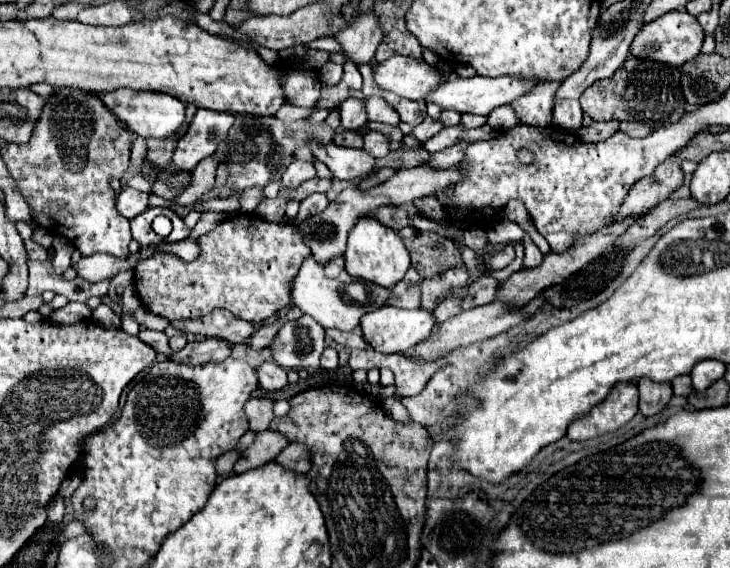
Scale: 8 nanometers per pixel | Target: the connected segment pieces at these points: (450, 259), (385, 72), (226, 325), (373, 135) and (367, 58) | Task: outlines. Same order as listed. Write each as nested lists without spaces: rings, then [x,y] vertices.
[[[404,227],[402,231],[398,231],[398,235],[410,251],[412,267],[418,271],[420,277],[434,277],[442,273],[442,269],[462,265],[458,247],[438,233]]]
[[[394,55],[384,63],[376,63],[374,81],[380,89],[392,91],[400,97],[422,101],[430,89],[434,91],[442,81],[442,71],[422,59]]]
[[[216,309],[214,313],[208,313],[206,317],[174,321],[172,325],[176,329],[182,329],[184,333],[218,337],[218,339],[226,339],[230,343],[244,343],[256,331],[252,323],[248,323],[240,317],[234,317],[230,311],[222,311],[222,309]]]
[[[368,131],[364,135],[364,149],[374,157],[384,157],[390,153],[390,137],[380,131]]]
[[[370,9],[366,13],[360,13],[358,19],[354,19],[348,27],[344,27],[336,39],[344,47],[346,59],[352,59],[358,63],[370,63],[374,59],[374,53],[378,45],[382,43],[384,31],[378,25],[376,13]]]

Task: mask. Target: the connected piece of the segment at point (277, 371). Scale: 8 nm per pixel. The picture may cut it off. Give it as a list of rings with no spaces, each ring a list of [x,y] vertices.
[[[264,361],[258,369],[256,369],[256,375],[258,375],[258,383],[262,389],[266,391],[278,391],[282,387],[288,385],[288,379],[286,379],[286,369],[276,365],[274,361]]]

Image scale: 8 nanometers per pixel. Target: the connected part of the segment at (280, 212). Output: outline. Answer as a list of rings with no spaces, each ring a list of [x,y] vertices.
[[[282,197],[276,199],[264,199],[258,207],[256,207],[256,215],[266,219],[266,221],[274,221],[280,223],[284,219],[284,209],[286,209],[288,201],[282,201]]]

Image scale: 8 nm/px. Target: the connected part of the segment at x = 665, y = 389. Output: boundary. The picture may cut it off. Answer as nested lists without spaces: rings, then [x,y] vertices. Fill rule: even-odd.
[[[642,377],[638,381],[638,391],[639,412],[646,417],[662,411],[672,397],[672,385],[670,383],[656,383],[656,381],[650,381],[648,377]]]

